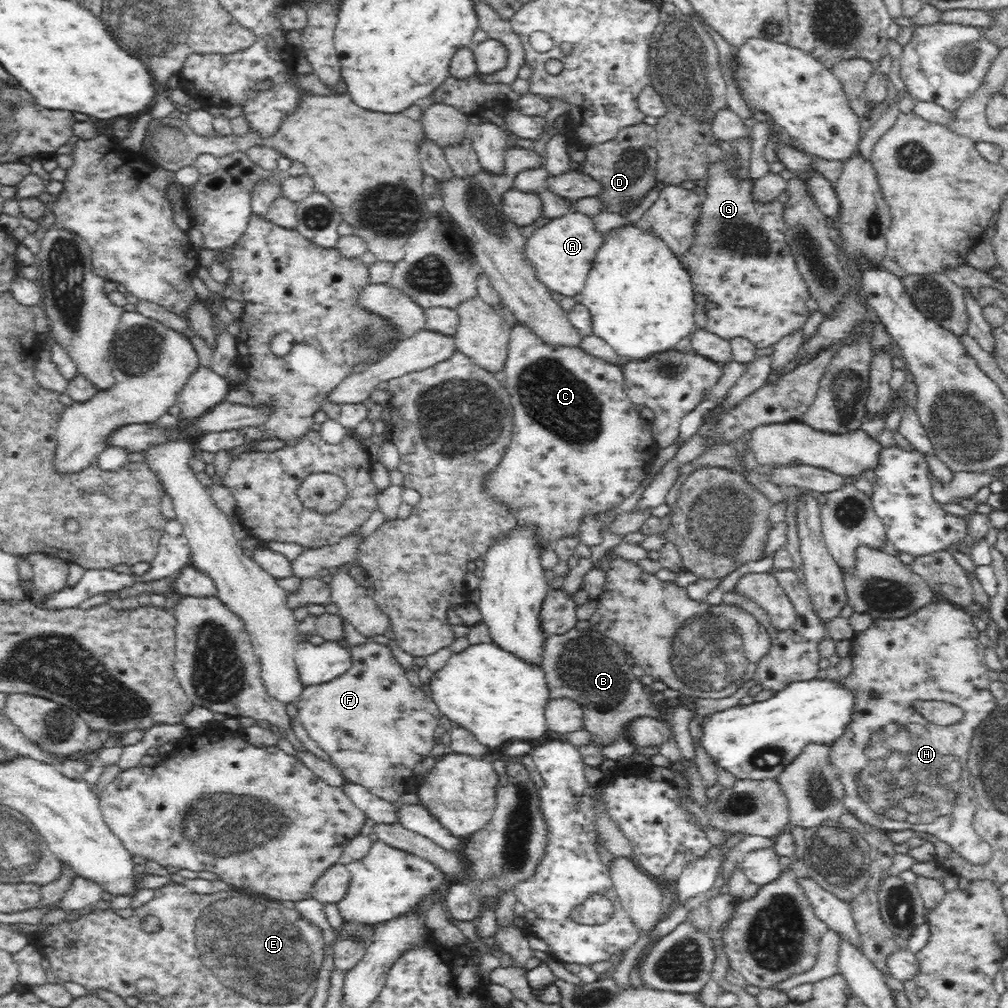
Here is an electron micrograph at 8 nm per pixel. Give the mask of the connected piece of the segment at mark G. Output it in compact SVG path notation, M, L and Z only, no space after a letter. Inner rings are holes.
M723 154L722 160L712 161L706 170L706 195L702 198L699 215L693 224L693 243L685 252L682 261L693 280L693 291L705 302L716 304L716 309L707 313L708 331L723 339L742 336L750 339L756 348L770 347L783 336L799 329L809 318L808 299L811 298L808 285L798 271L796 257L788 245L788 221L784 217L786 205L777 199L759 201L754 196L752 178L740 180L738 154Z

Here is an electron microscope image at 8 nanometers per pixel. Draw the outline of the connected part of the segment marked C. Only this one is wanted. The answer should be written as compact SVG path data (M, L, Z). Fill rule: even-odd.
M517 320L510 329L507 359L502 371L506 374L505 387L510 392L511 398L514 398L512 400L514 414L516 414L514 416L514 434L512 434L512 444L498 465L498 470L492 470L492 474L486 482L486 489L497 498L498 502L507 504L514 517L517 518L518 524L538 525L544 540L556 541L566 534L576 534L583 517L613 510L635 492L650 472L649 469L659 446L655 445L653 440L652 423L640 417L636 411L636 406L629 401L625 393L623 370L620 364L610 363L610 360L604 361L601 355L588 353L580 346L549 345L544 339L532 332L526 323Z

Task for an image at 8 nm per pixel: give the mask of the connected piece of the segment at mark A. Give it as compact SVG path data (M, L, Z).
M572 209L566 216L550 219L526 238L524 250L540 284L550 292L573 297L584 288L595 252L603 243L604 235L596 229L592 217Z

